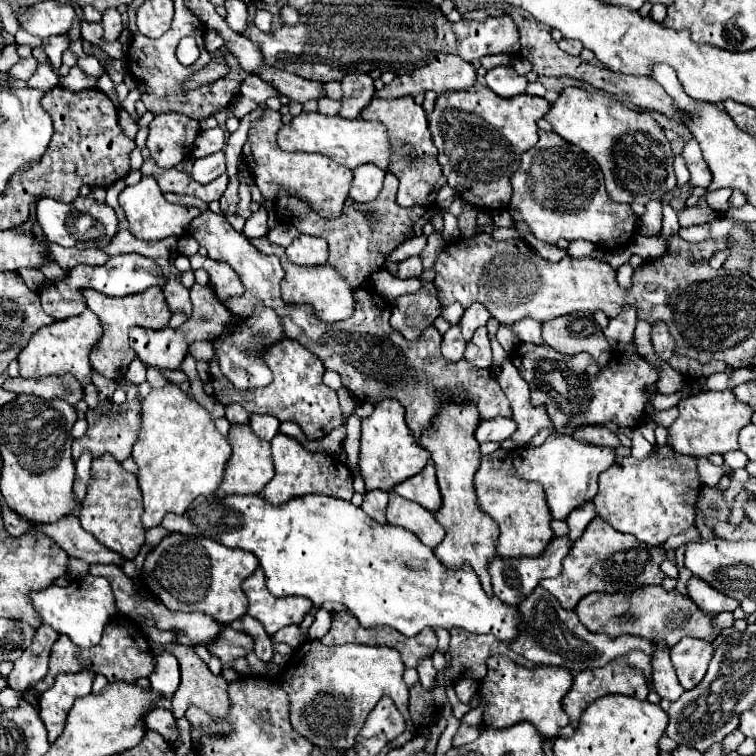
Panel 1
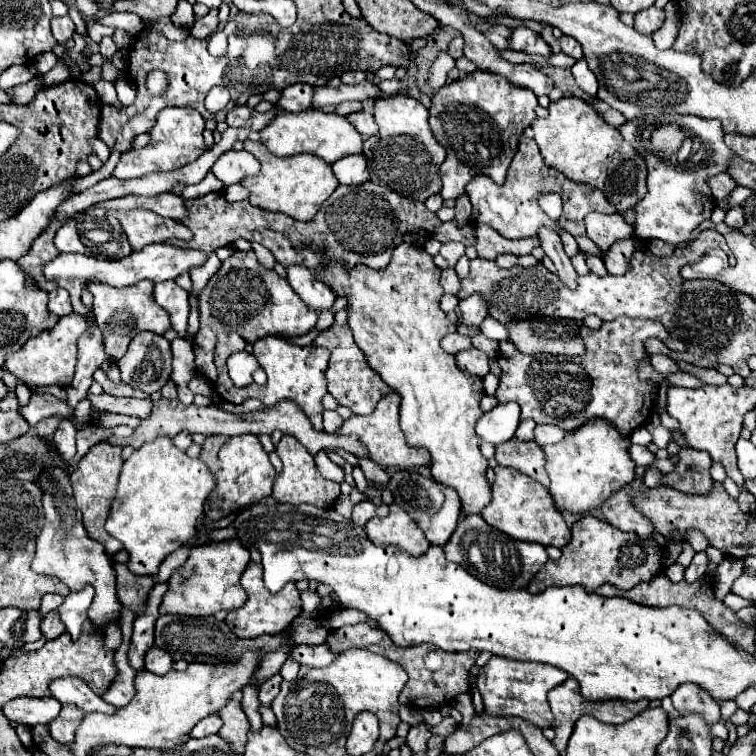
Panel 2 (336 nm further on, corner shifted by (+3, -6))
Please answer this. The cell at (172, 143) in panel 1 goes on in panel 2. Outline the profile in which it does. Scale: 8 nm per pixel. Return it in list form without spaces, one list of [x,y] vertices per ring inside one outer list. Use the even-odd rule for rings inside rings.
[[[168,107],[158,113],[156,125],[150,129],[150,143],[144,149],[128,151],[120,157],[120,163],[116,165],[112,176],[116,179],[136,179],[144,177],[148,173],[164,173],[164,171],[176,171],[192,161],[196,161],[204,151],[204,119],[200,113],[188,107]]]

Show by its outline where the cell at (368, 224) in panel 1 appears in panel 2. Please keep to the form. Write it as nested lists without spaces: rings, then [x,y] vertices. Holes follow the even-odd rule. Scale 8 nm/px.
[[[366,181],[362,185],[338,185],[336,191],[324,201],[316,217],[308,223],[296,221],[282,213],[254,207],[250,205],[250,201],[228,203],[222,195],[218,197],[218,191],[188,201],[188,209],[190,215],[184,225],[190,227],[190,231],[194,233],[192,241],[170,239],[168,245],[212,253],[218,247],[230,245],[236,239],[244,237],[268,247],[274,253],[276,261],[280,261],[284,267],[298,263],[306,265],[308,269],[316,269],[328,265],[330,259],[336,259],[344,263],[346,269],[354,269],[356,265],[382,269],[384,265],[388,265],[392,251],[402,243],[406,233],[422,233],[441,243],[461,242],[466,247],[475,246],[476,243],[472,225],[458,227],[456,219],[442,222],[436,217],[436,213],[426,209],[424,203],[400,197],[388,187],[376,185],[372,181]]]

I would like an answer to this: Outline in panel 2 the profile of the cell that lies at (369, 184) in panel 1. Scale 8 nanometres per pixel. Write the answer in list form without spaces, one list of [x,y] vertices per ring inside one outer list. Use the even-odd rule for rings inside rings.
[[[362,155],[356,157],[344,157],[340,161],[336,161],[332,165],[332,171],[336,175],[336,179],[342,185],[362,185],[370,179],[368,167],[366,167],[366,159]]]

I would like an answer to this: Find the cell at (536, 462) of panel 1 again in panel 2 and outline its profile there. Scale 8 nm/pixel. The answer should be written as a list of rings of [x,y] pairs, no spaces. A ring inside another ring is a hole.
[[[590,421],[576,431],[570,431],[564,441],[544,445],[542,451],[546,455],[546,473],[550,477],[548,491],[556,507],[572,515],[598,509],[612,491],[632,481],[636,477],[636,465],[628,457],[628,445],[630,441],[620,437],[620,433],[616,433],[616,429],[612,429],[606,421]]]

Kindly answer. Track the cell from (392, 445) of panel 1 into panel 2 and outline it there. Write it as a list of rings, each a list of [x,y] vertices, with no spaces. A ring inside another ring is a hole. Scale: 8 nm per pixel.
[[[398,393],[386,395],[370,415],[358,415],[350,417],[344,421],[344,425],[336,431],[338,435],[354,435],[358,441],[368,449],[368,457],[378,463],[382,469],[410,469],[410,467],[428,467],[430,457],[422,449],[412,449],[404,441],[404,433],[398,425],[398,407],[400,407],[400,397]]]

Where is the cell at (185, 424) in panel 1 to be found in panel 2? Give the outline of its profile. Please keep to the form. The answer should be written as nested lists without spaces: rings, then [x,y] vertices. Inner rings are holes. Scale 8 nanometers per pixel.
[[[160,435],[152,443],[144,443],[140,449],[136,449],[128,461],[124,461],[120,483],[118,483],[118,493],[112,503],[108,521],[106,521],[106,531],[118,539],[124,549],[130,553],[128,567],[136,575],[154,575],[158,571],[158,565],[174,553],[180,545],[190,541],[196,535],[194,523],[204,515],[204,501],[210,495],[210,491],[216,487],[216,475],[206,467],[202,459],[190,459],[186,451],[178,449],[170,437]]]

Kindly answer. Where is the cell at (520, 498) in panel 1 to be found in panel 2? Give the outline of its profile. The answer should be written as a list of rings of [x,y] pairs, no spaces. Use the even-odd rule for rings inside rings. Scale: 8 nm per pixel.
[[[496,467],[494,473],[496,473],[496,479],[492,483],[492,501],[482,513],[482,519],[488,525],[492,525],[494,529],[498,529],[518,541],[540,543],[544,547],[568,545],[570,529],[568,529],[566,521],[562,519],[560,511],[554,507],[554,501],[544,485],[536,483],[534,479],[530,479],[510,467]]]

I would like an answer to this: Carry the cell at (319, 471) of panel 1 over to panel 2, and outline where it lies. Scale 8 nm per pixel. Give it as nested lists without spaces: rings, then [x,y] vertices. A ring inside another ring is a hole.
[[[284,435],[280,439],[280,443],[276,445],[276,453],[284,463],[282,473],[276,477],[274,491],[272,491],[272,497],[278,503],[290,503],[290,505],[310,503],[310,505],[316,505],[316,507],[332,507],[334,505],[334,501],[340,497],[340,483],[330,481],[316,471],[314,457],[308,453],[308,449],[298,439]]]

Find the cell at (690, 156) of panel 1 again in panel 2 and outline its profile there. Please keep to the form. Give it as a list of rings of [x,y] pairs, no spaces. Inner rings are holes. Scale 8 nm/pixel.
[[[718,173],[708,179],[708,187],[712,189],[712,195],[716,199],[724,199],[736,187],[736,183],[732,181],[732,177],[728,177],[728,173]]]

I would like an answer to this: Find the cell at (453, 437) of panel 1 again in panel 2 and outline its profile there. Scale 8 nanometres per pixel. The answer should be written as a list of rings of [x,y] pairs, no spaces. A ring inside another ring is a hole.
[[[402,243],[392,253],[390,265],[386,269],[368,269],[360,265],[352,271],[346,271],[342,265],[326,265],[324,269],[316,271],[318,277],[328,283],[338,295],[348,297],[348,325],[354,333],[356,345],[360,345],[362,353],[366,355],[368,365],[386,381],[386,385],[402,397],[400,403],[400,427],[406,435],[406,443],[412,447],[424,447],[430,457],[430,473],[432,479],[456,489],[462,501],[462,515],[478,515],[492,499],[492,489],[486,479],[488,461],[482,457],[478,445],[478,437],[474,433],[476,421],[482,417],[480,399],[484,397],[482,379],[470,373],[464,373],[458,365],[454,355],[442,351],[440,339],[448,333],[456,331],[456,325],[448,319],[448,315],[440,309],[440,297],[444,289],[440,287],[440,269],[434,265],[432,257],[420,245]]]

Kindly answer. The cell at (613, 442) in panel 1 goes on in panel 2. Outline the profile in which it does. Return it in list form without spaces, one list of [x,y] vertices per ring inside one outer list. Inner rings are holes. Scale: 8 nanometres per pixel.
[[[630,445],[630,457],[636,465],[650,465],[656,457],[648,451],[648,447],[642,447],[642,445]]]

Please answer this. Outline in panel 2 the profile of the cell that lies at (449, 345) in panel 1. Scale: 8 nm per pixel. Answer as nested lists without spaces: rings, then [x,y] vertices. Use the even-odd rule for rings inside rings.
[[[452,333],[452,335],[446,335],[442,339],[442,349],[448,351],[448,353],[452,353],[452,355],[456,355],[458,351],[464,351],[468,347],[472,347],[470,345],[470,337],[460,335],[460,333]]]

